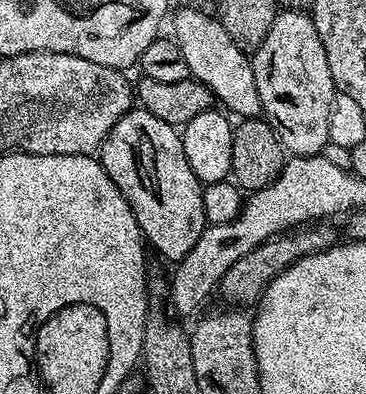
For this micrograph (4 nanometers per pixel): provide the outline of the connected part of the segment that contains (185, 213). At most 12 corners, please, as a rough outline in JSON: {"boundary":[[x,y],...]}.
{"boundary":[[133,109],[98,152],[160,255],[194,249],[204,187],[181,132]]}

